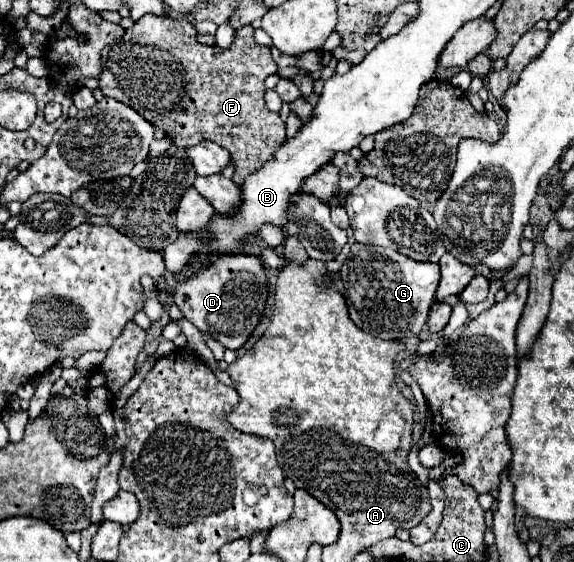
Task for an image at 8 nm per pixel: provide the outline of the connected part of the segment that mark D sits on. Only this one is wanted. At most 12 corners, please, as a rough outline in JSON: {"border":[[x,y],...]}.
{"border":[[221,255],[173,297],[203,335],[239,351],[269,297],[255,255]]}

